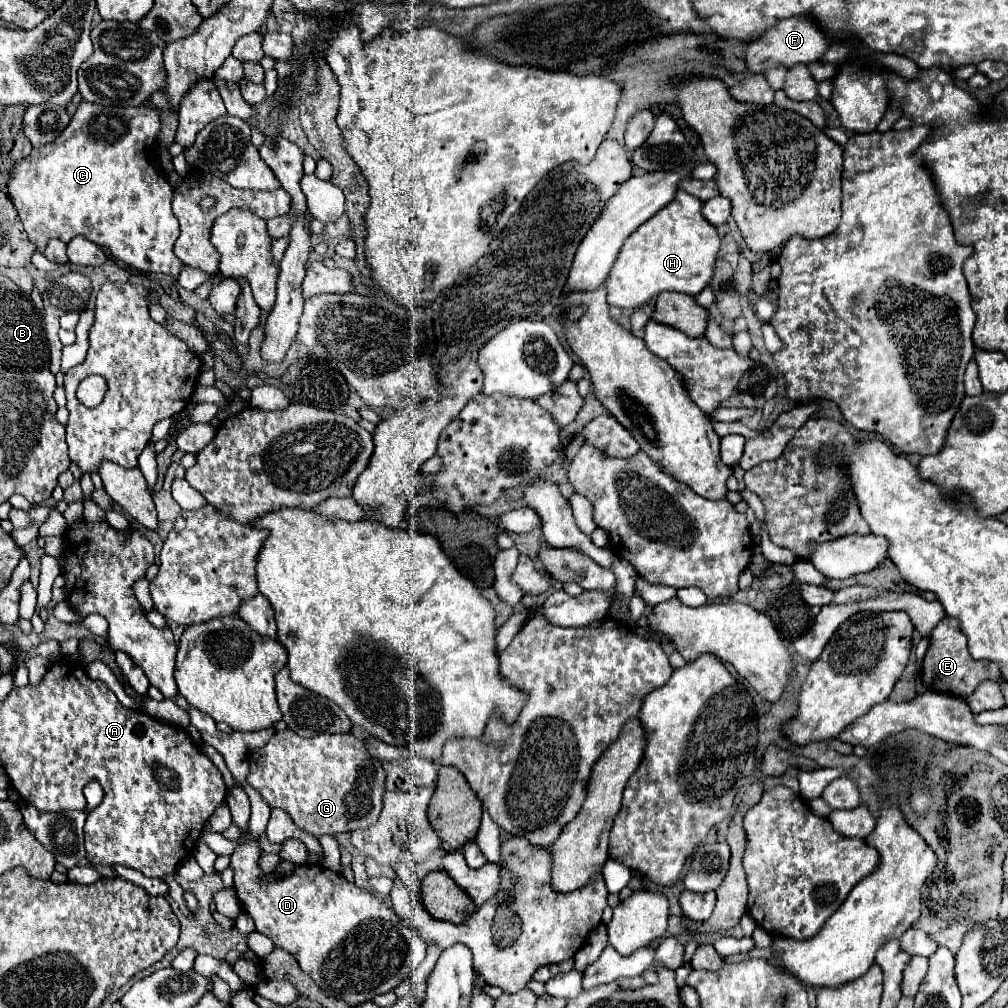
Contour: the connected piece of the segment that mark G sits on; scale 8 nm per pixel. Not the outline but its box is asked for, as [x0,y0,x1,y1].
[248,729,386,837]

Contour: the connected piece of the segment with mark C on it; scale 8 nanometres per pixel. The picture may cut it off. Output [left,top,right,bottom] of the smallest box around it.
[8,93,184,279]

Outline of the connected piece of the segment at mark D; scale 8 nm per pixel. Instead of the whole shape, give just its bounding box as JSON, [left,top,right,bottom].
[230,839,426,1007]

